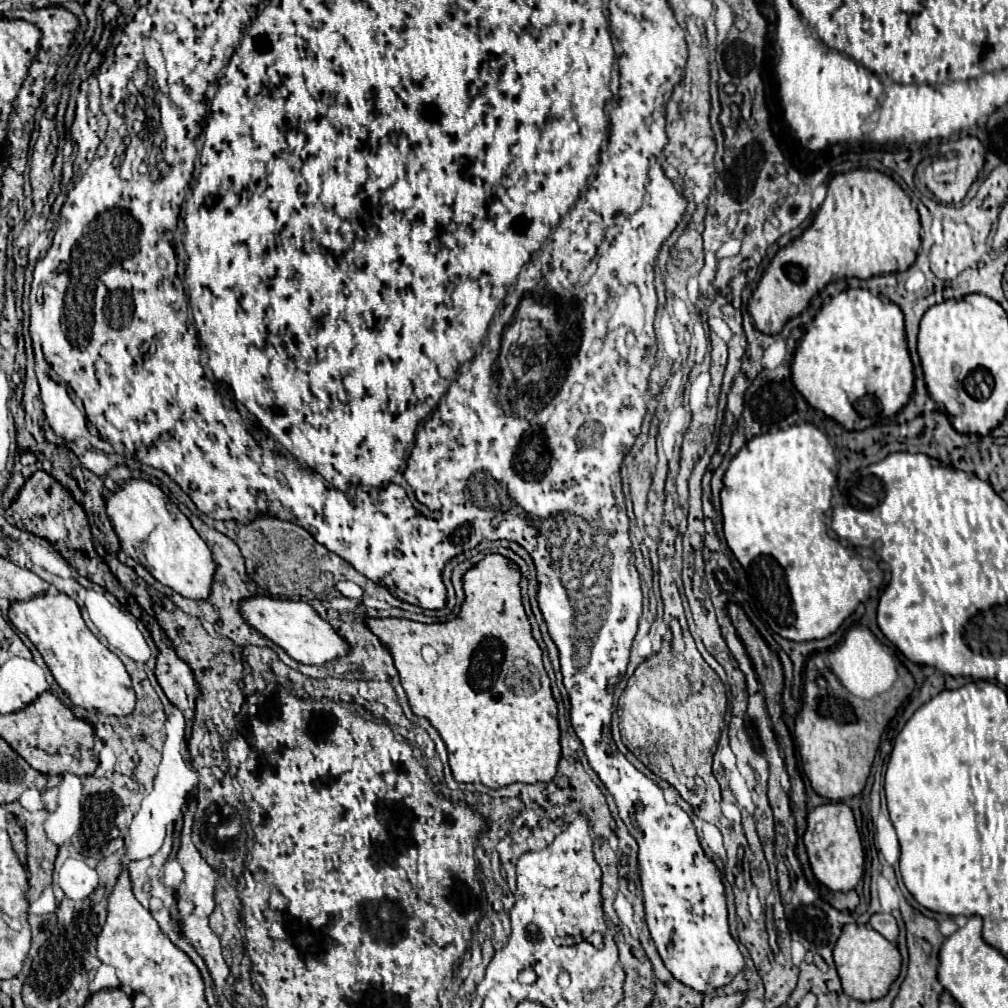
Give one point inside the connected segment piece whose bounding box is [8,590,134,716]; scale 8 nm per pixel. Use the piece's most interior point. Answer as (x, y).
(91, 676)

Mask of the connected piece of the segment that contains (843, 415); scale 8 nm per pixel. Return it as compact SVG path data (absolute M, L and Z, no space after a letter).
M864 288L832 296L802 336L790 370L806 402L846 430L864 430L892 418L906 406L914 388L902 310Z

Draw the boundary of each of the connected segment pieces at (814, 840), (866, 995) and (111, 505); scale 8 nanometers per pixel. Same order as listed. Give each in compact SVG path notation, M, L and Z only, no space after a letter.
M830 802L814 808L808 814L808 828L804 832L804 846L814 876L830 890L848 892L860 882L864 874L864 852L856 830L854 814L844 802Z
M846 924L834 946L834 964L844 994L860 1002L870 1002L882 998L888 992L890 984L900 974L902 958L898 948L890 944L884 936L880 936L876 930L866 928L864 924Z
M138 478L124 480L116 492L104 498L104 506L124 554L140 562L160 584L174 592L196 600L208 598L214 574L212 554L190 520L158 486Z

